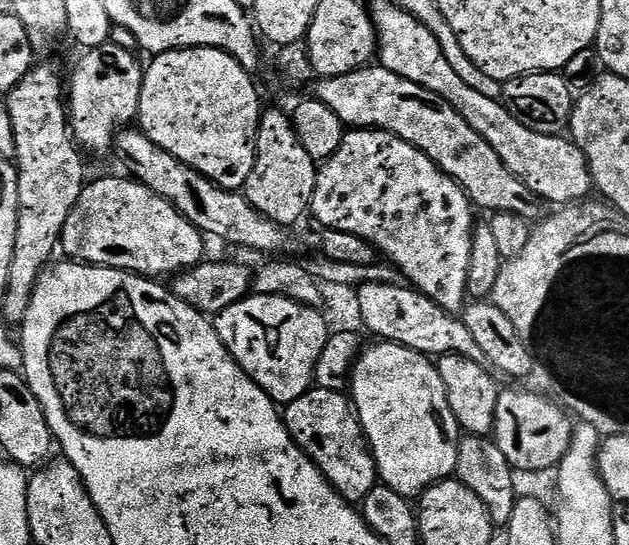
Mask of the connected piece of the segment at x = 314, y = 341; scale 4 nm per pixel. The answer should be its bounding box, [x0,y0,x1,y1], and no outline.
[214,294,330,405]

